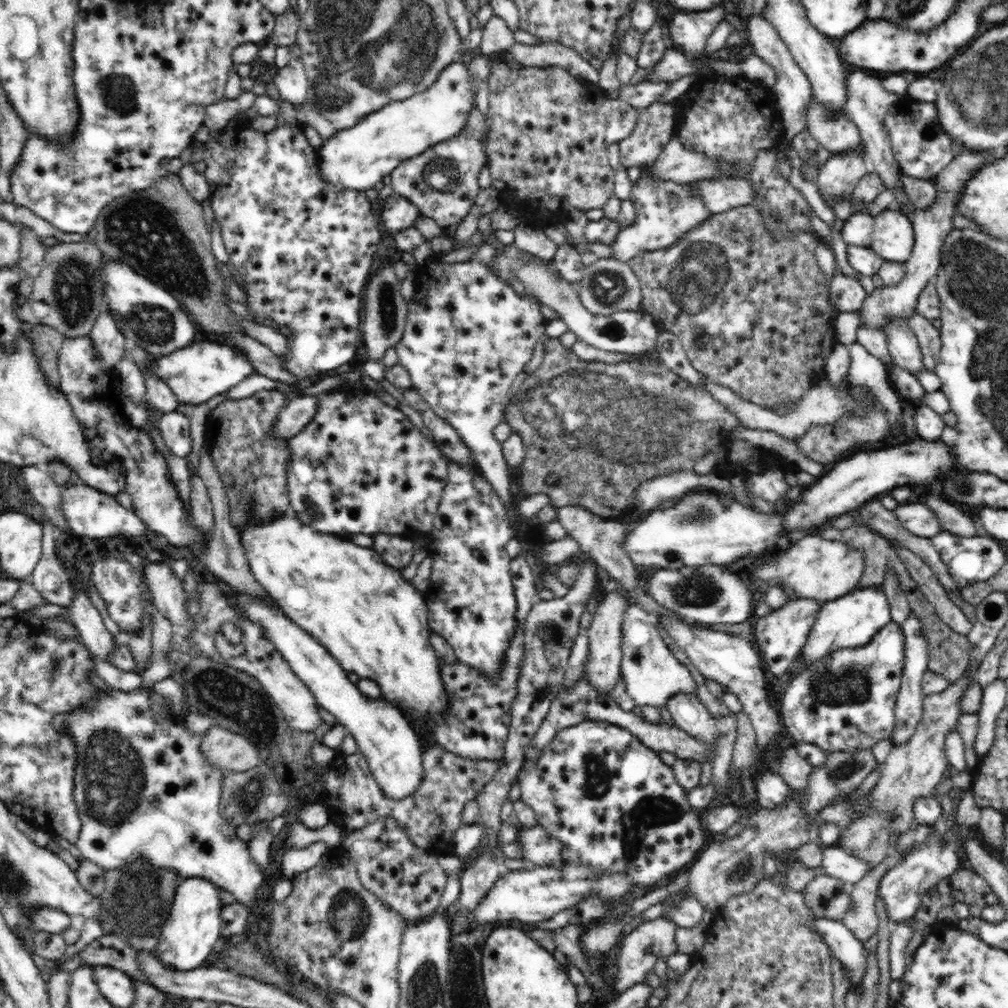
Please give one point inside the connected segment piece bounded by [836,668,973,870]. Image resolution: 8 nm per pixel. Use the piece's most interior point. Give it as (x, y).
(912, 770)

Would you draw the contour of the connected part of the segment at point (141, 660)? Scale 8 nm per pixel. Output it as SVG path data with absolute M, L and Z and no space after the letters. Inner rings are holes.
M144 618L144 620L142 620L142 630L140 630L138 635L120 631L113 636L117 646L126 645L130 649L137 669L142 673L151 663L151 661L148 661L152 654L151 640L153 635L153 626L150 626L151 623L151 620Z

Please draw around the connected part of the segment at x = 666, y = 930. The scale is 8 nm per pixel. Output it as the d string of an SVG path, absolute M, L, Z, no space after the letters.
M660 916L654 920L640 923L632 932L629 932L622 942L620 948L620 959L618 960L618 972L616 972L616 982L612 989L612 1002L617 996L624 994L626 990L636 986L636 984L644 983L645 977L655 968L655 964L659 957L667 957L678 952L678 947L674 943L675 932L678 928L677 924L667 916Z

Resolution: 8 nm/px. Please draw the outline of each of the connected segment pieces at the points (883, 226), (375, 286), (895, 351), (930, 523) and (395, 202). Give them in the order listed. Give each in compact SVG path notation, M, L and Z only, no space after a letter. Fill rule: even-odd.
M887 208L873 216L871 249L884 261L905 263L910 258L915 234L910 217Z
M387 263L366 282L364 294L366 300L363 302L362 338L369 354L368 359L382 360L388 348L394 348L401 341L405 331L408 314L406 300L400 295L401 282L394 273L394 266Z
M902 317L890 319L883 326L883 331L894 364L910 371L914 376L918 371L925 369L919 342L906 319Z
M911 500L900 504L893 512L902 527L915 536L931 540L942 531L936 514L924 504Z
M396 193L384 200L382 205L382 213L378 218L382 219L385 228L392 233L414 227L416 219L420 217L419 208Z

